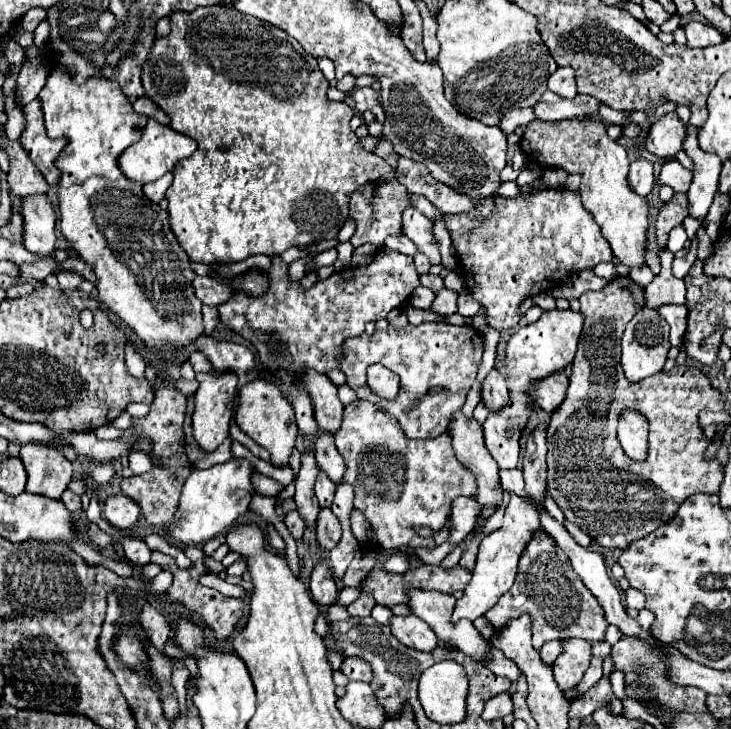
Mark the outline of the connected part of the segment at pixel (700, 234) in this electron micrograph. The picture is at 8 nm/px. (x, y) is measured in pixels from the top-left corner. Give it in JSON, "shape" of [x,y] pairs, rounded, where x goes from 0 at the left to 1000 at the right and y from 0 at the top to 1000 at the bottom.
{"shape":[[[958,311],[958,314],[952,317],[952,328],[955,328],[955,355],[963,358],[963,355],[974,347],[974,331],[969,328],[963,311]]]}

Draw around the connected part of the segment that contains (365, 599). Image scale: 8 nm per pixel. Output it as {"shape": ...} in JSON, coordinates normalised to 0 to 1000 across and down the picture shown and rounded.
{"shape":[[[492,816],[484,827],[476,830],[476,841],[487,844],[487,846],[501,846],[501,844],[506,844],[512,830],[514,830],[514,824],[506,816]]]}

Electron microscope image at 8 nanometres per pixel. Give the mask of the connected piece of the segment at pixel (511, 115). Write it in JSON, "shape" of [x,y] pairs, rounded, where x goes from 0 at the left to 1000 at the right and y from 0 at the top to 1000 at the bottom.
{"shape":[[[722,147],[722,150],[700,150],[700,152],[695,152],[695,155],[689,158],[689,163],[687,163],[687,169],[684,169],[684,177],[687,177],[689,182],[700,182],[706,174],[722,171],[722,169],[728,169],[731,163],[733,163],[733,158],[731,158],[728,147]]]}

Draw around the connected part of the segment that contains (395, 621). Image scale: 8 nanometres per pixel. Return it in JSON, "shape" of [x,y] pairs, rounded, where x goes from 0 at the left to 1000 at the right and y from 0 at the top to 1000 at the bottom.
{"shape":[[[569,844],[536,846],[534,863],[542,871],[542,877],[547,882],[553,882],[555,888],[561,888],[561,890],[572,890],[572,893],[588,896],[588,893],[594,893],[599,888],[596,868],[588,863],[585,855],[580,855]]]}

